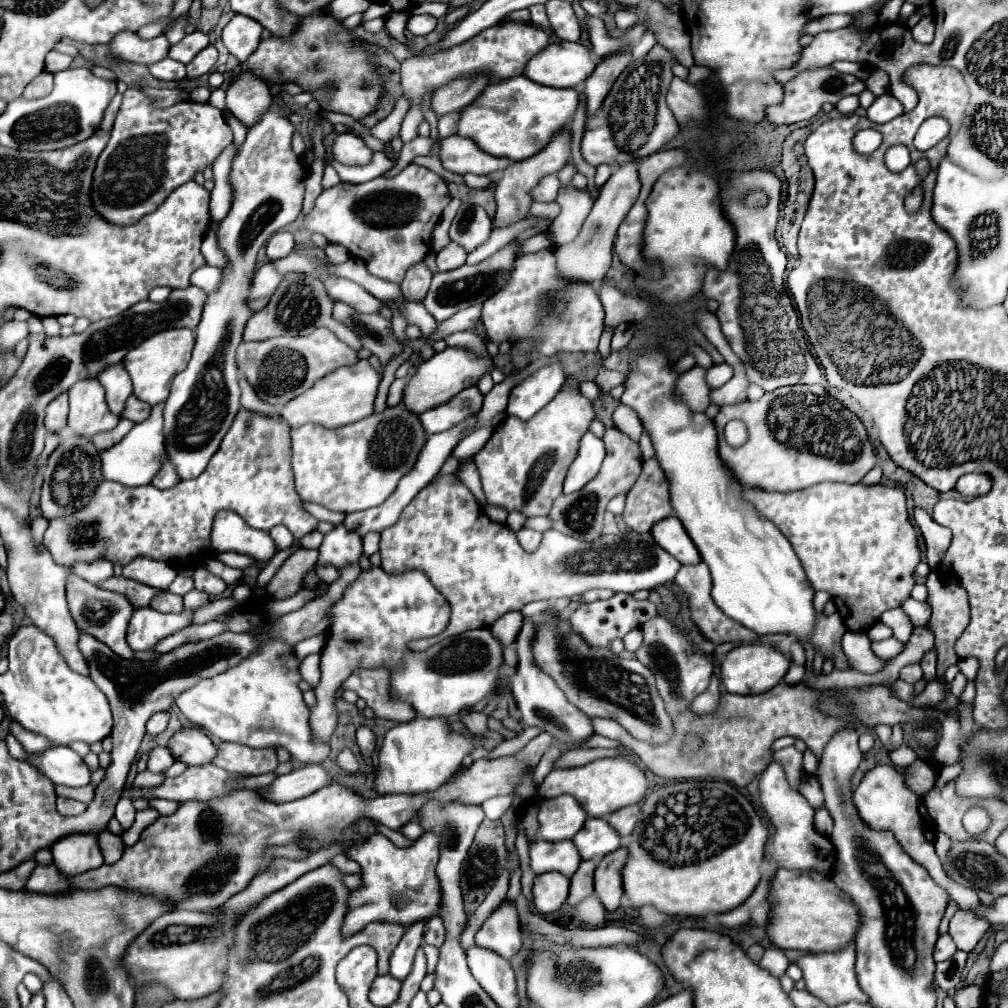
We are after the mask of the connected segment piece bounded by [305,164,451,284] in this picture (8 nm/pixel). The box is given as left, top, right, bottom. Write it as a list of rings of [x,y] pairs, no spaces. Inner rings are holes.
[[[409,164],[397,176],[375,178],[363,184],[341,182],[327,188],[305,216],[305,228],[323,234],[329,242],[345,246],[361,258],[373,276],[401,284],[409,266],[429,252],[431,232],[451,200],[447,184],[431,170]]]

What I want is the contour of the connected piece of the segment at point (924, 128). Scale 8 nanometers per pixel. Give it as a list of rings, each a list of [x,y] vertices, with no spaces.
[[[929,118],[921,124],[917,136],[915,136],[915,146],[919,150],[929,150],[937,142],[941,142],[945,136],[949,136],[951,124],[945,118]]]

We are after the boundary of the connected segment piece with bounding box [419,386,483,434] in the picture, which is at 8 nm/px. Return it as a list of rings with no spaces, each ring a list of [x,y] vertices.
[[[469,386],[457,396],[453,396],[447,404],[441,404],[439,408],[431,408],[423,414],[419,414],[419,420],[427,434],[443,432],[477,412],[483,404],[483,394],[477,390],[477,386]]]

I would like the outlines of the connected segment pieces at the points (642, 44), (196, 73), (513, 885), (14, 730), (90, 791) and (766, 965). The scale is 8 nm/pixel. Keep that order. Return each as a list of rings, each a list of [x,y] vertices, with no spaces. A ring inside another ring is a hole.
[[[647,30],[645,34],[643,34],[643,38],[639,40],[639,44],[633,48],[633,58],[639,58],[639,56],[645,56],[653,46],[655,46],[655,34],[651,32],[651,30]]]
[[[207,46],[203,48],[189,64],[187,64],[187,78],[199,78],[207,72],[213,70],[217,62],[217,48],[215,46]]]
[[[516,868],[513,871],[513,874],[511,875],[511,879],[510,879],[510,886],[509,886],[509,890],[508,893],[506,895],[506,901],[508,902],[515,902],[517,897],[520,895],[521,893],[521,876],[522,876],[522,872],[520,870],[520,868]]]
[[[11,722],[9,732],[23,744],[23,748],[25,748],[27,752],[43,752],[45,748],[51,748],[51,746],[53,746],[45,736],[37,736],[37,734],[25,730],[19,722]]]
[[[54,784],[54,788],[58,797],[75,799],[87,804],[94,798],[95,793],[95,786],[92,784],[79,788],[71,788]]]
[[[767,948],[757,964],[759,964],[759,968],[763,968],[769,974],[773,974],[773,976],[779,978],[779,976],[785,974],[785,970],[789,966],[789,960],[785,958],[783,950],[779,950],[779,948]]]

